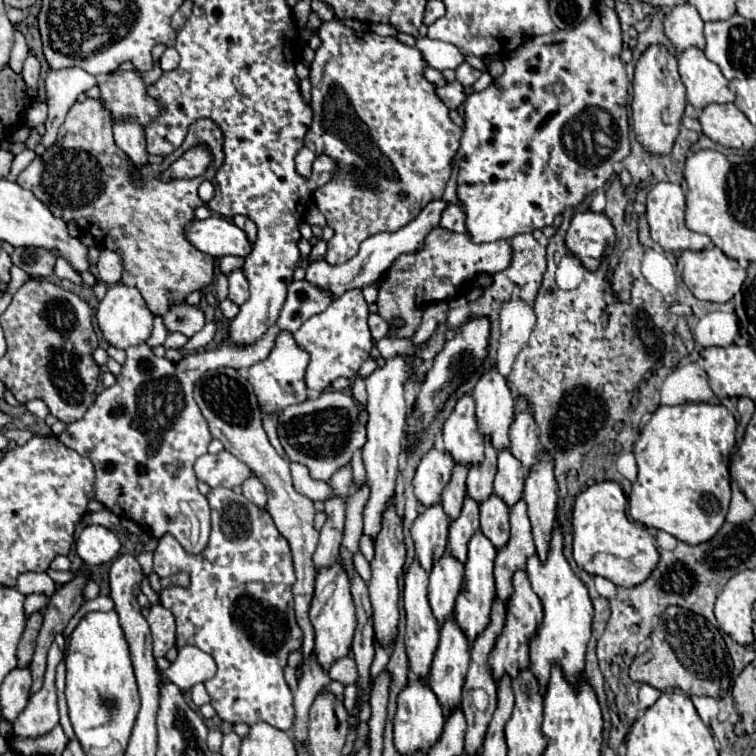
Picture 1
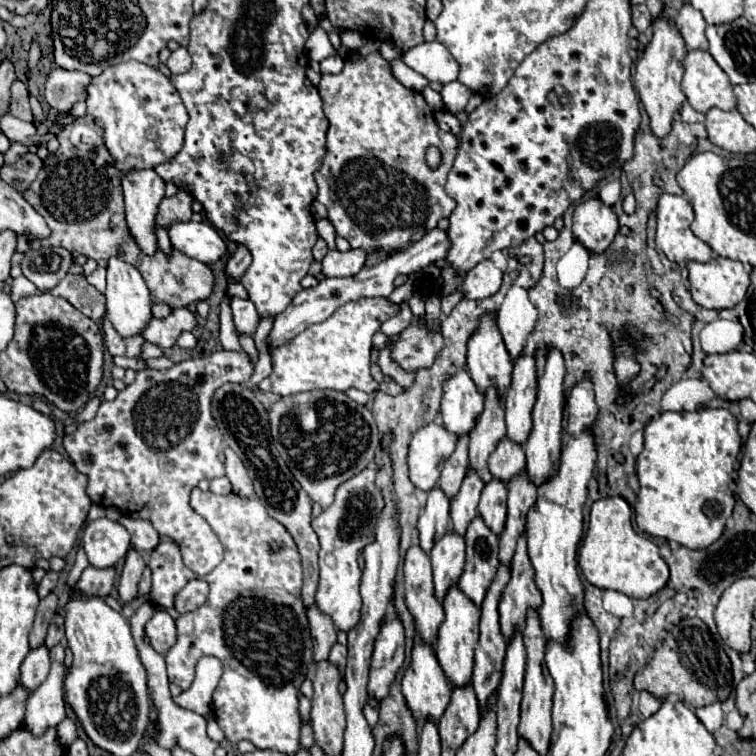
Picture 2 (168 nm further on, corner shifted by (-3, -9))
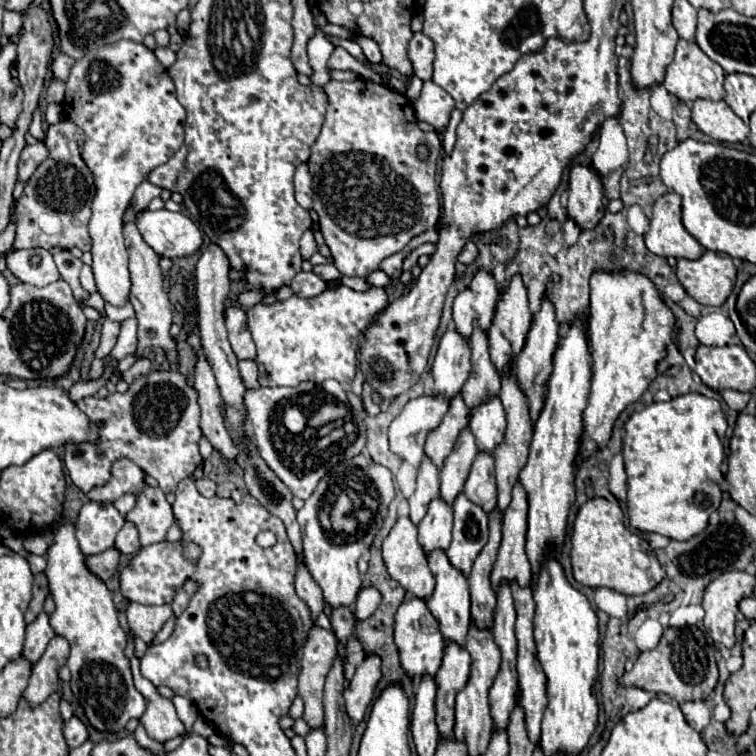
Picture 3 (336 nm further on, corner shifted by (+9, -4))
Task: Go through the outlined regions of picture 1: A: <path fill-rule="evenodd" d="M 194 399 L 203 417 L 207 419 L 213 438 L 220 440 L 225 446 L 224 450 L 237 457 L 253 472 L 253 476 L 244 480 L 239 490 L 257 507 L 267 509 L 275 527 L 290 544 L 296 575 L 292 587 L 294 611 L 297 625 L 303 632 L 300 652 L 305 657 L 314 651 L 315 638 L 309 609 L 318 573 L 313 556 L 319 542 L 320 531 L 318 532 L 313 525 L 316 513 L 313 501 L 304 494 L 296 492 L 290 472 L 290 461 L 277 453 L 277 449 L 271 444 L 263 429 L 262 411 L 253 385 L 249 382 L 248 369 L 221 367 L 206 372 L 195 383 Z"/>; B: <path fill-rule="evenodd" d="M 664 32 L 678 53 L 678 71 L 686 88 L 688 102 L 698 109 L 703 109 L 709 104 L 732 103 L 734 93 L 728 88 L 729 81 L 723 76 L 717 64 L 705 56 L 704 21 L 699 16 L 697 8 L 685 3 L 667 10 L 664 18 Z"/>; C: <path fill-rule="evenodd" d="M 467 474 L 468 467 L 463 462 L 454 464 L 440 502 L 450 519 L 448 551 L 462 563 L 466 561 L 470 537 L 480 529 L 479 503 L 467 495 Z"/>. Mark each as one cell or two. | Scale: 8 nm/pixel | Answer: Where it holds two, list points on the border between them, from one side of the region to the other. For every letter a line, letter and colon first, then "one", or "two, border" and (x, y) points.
A: two, border (253, 475), (264, 486), (266, 508)
B: two, border (703, 50), (691, 45), (678, 53)
C: two, border (466, 494), (461, 500), (460, 511), (450, 521)

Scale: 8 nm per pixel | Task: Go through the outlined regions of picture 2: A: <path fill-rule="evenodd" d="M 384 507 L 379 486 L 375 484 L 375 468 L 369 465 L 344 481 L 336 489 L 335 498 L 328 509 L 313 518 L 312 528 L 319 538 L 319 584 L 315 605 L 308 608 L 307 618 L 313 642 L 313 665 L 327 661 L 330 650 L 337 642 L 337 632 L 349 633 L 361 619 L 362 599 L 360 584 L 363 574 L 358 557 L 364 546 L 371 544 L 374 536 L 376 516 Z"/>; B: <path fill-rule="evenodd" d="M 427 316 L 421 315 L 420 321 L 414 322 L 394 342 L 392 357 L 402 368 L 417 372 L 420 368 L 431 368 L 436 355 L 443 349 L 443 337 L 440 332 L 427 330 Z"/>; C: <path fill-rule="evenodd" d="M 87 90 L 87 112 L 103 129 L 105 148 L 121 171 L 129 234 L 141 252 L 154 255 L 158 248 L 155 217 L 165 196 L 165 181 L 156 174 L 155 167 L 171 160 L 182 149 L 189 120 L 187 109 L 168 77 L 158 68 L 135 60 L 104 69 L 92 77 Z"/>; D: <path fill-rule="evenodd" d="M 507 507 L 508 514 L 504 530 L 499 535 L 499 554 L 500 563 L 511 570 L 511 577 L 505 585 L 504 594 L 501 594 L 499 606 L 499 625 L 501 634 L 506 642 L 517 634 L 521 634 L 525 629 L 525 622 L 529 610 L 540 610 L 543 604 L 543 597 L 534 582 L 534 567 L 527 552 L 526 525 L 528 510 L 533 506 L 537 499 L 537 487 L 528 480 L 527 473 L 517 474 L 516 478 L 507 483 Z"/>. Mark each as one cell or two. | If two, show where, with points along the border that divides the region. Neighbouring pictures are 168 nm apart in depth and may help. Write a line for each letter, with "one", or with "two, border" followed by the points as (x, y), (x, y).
A: two, border (315, 605), (331, 619), (337, 631)
B: one
C: two, border (154, 168), (132, 167), (121, 172)
D: two, border (524, 534), (517, 539), (510, 561), (510, 568)

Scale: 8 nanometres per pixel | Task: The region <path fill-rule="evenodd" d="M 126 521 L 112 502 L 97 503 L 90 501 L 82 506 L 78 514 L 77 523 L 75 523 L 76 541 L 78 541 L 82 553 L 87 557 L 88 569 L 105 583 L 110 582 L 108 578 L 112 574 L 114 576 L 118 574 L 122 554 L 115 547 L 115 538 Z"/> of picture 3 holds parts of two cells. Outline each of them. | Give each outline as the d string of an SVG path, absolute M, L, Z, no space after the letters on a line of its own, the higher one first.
M88 502L75 523L76 541L86 557L115 547L115 538L127 520L112 502Z
M116 547L108 548L99 554L92 554L87 557L87 566L93 574L101 578L105 583L110 582L108 578L114 574L118 574L120 562L120 550Z

